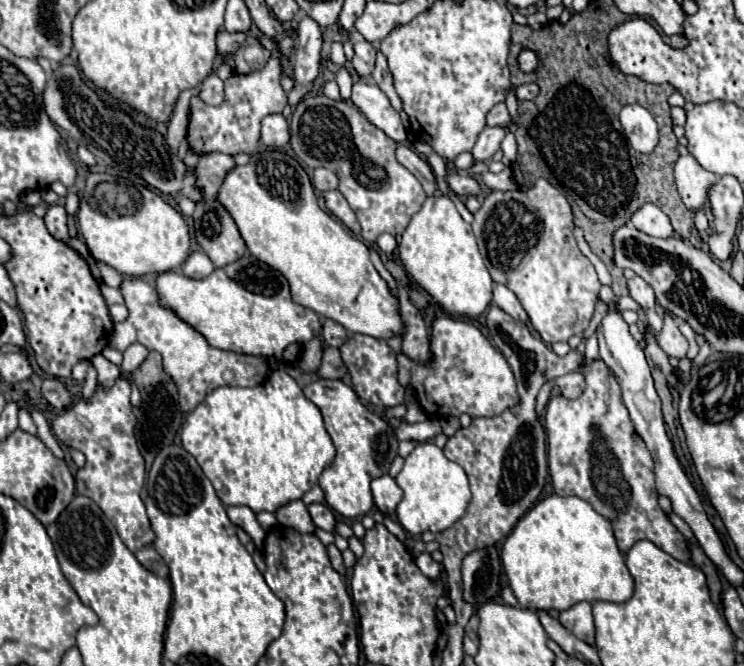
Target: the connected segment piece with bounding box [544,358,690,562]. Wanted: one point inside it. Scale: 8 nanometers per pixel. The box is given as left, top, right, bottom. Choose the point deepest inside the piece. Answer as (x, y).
(594, 453)

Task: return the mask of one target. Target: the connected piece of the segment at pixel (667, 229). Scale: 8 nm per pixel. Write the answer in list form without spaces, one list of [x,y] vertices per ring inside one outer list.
[[[644,204],[640,206],[634,214],[632,214],[632,224],[648,234],[648,236],[656,236],[656,238],[670,238],[674,236],[670,218],[656,206],[656,204]]]

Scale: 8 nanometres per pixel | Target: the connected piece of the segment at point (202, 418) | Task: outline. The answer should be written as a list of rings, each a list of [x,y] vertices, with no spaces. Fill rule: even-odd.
[[[278,364],[276,370],[272,370],[270,376],[254,388],[222,386],[212,390],[200,406],[188,414],[182,426],[182,446],[196,458],[224,506],[242,504],[250,506],[254,512],[274,512],[282,504],[302,498],[304,492],[318,484],[322,470],[332,464],[336,454],[320,410],[306,400],[302,388],[286,374],[282,364]]]

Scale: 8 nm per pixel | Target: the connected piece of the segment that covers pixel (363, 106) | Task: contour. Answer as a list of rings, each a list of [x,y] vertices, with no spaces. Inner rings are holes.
[[[358,80],[352,86],[350,100],[366,116],[366,120],[380,128],[388,138],[392,138],[394,142],[406,140],[406,130],[402,126],[400,114],[390,106],[386,94],[376,84],[366,84],[364,80]]]

